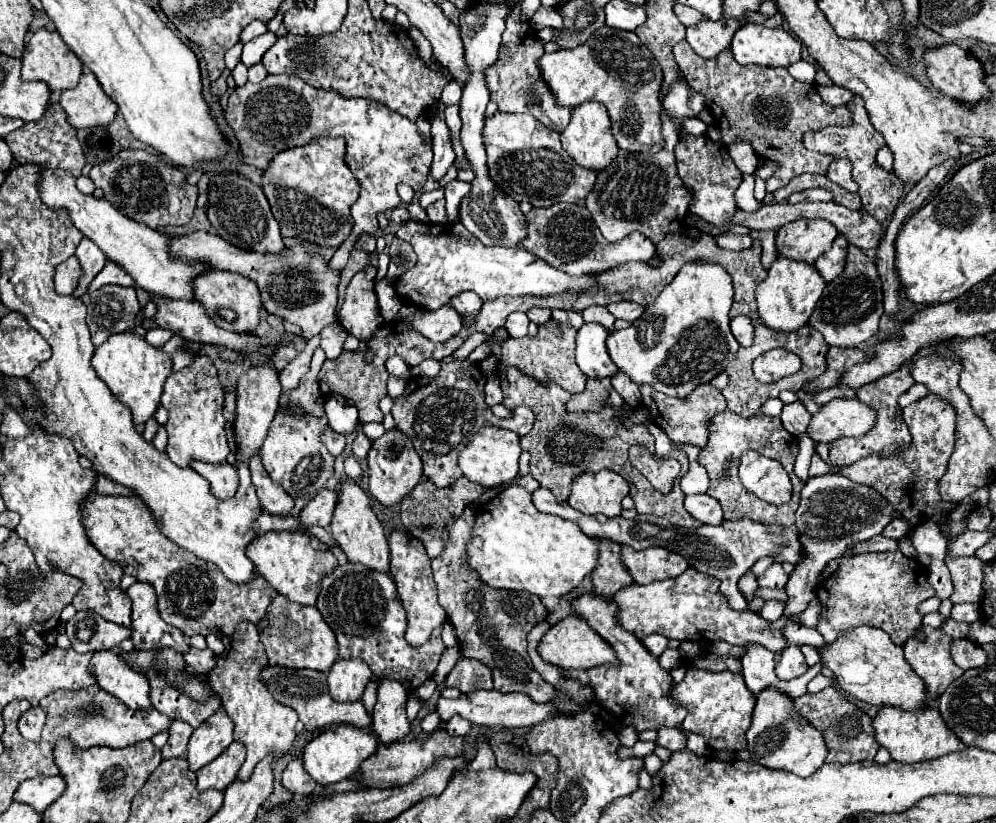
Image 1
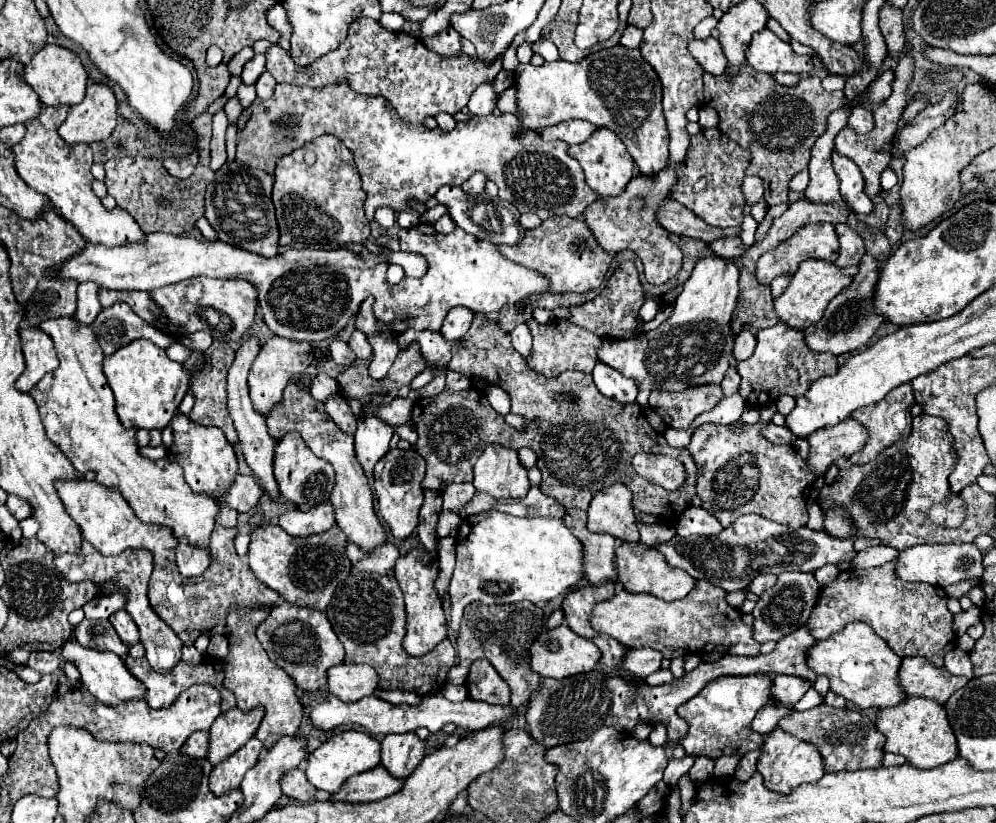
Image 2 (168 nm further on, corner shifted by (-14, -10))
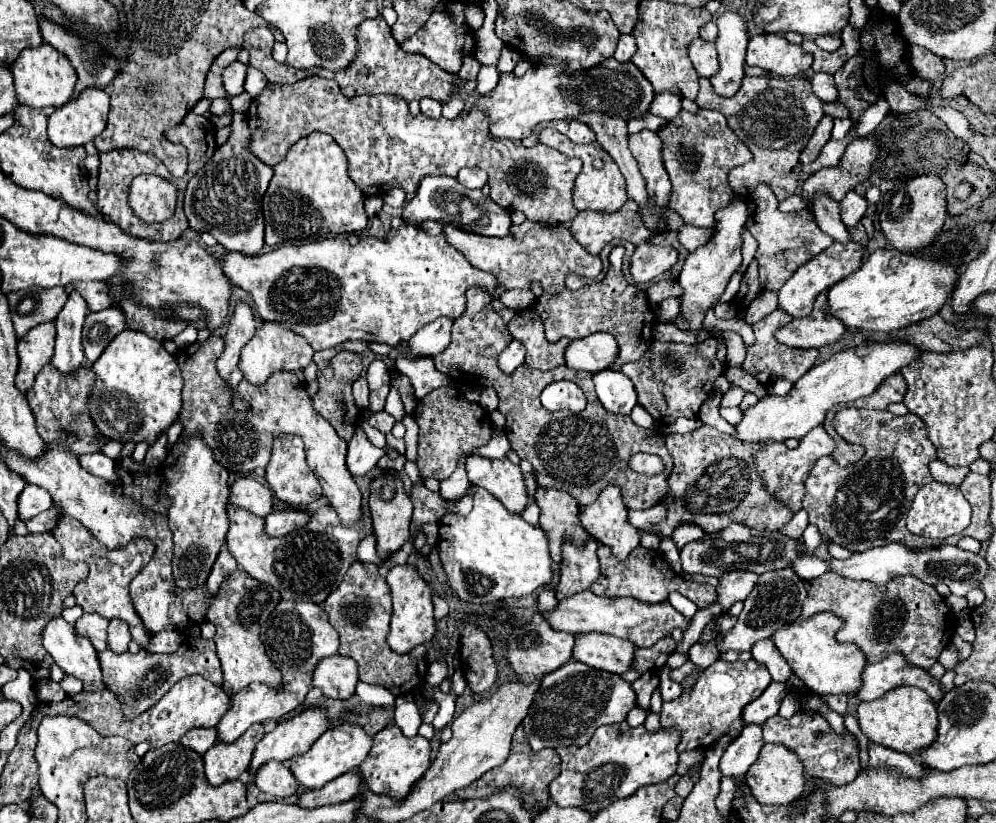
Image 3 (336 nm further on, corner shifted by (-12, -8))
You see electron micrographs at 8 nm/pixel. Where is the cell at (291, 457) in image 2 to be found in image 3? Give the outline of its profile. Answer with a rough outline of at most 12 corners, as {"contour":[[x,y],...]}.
{"contour":[[295,434],[273,440],[265,478],[289,506],[321,498]]}

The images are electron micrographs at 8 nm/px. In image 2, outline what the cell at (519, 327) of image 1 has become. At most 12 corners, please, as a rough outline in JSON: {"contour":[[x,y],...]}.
{"contour":[[527,324],[511,332],[513,346],[521,356],[531,352],[533,336]]}

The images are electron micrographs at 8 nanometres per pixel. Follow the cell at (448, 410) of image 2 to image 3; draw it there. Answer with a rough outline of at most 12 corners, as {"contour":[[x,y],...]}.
{"contour":[[451,386],[417,402],[421,478],[445,480],[493,426]]}

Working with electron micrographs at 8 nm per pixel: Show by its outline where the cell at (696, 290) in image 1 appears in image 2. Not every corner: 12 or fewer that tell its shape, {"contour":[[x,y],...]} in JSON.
{"contour":[[699,260],[669,320],[603,340],[599,360],[653,390],[721,384],[739,270]]}

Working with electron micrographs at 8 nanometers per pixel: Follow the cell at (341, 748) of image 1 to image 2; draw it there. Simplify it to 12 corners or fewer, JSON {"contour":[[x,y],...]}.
{"contour":[[343,730],[309,754],[305,774],[335,794],[381,764],[381,744]]}

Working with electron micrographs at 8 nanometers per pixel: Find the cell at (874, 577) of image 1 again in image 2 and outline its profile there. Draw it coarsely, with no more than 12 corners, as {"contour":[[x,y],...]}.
{"contour":[[895,564],[841,572],[807,626],[869,624],[935,666],[957,646],[943,588]]}

